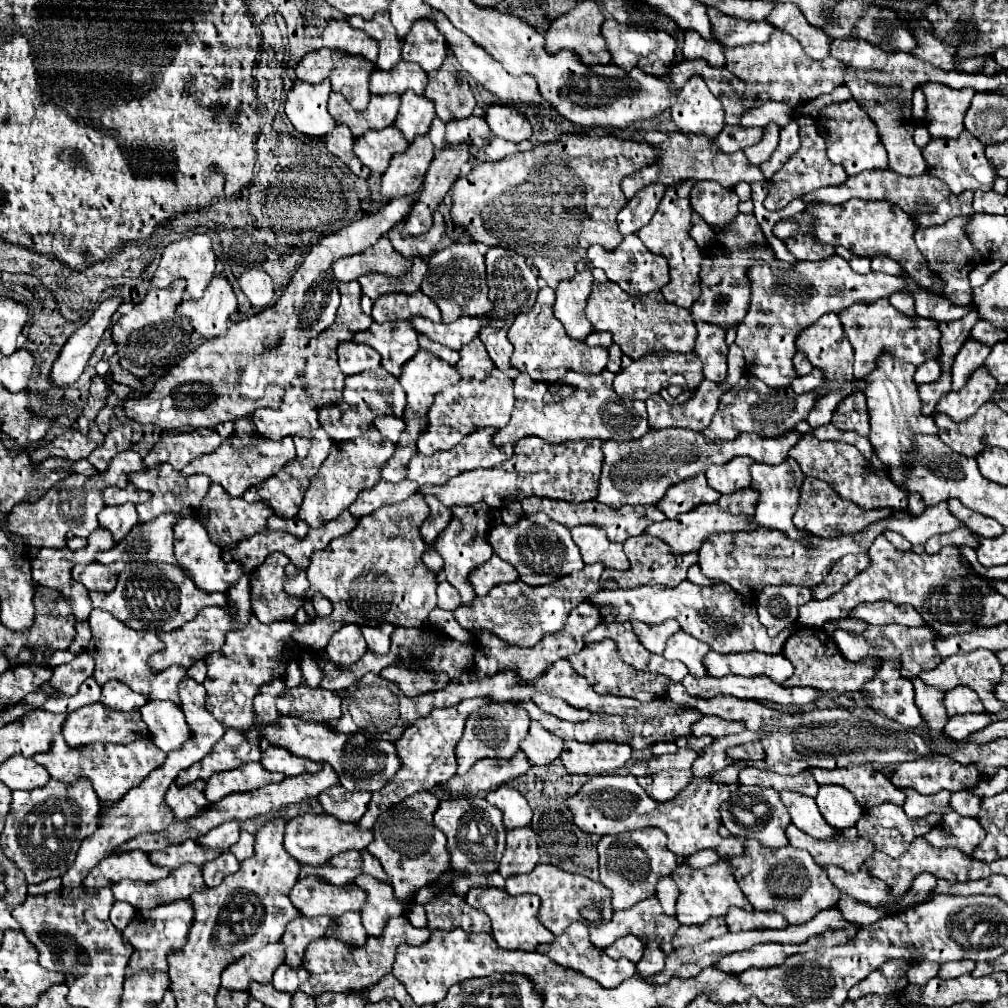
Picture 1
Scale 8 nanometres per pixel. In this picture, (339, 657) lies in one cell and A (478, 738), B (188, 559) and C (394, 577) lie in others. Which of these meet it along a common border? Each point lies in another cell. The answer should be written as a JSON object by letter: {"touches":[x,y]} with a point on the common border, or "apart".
{"A":"apart","B":"apart","C":{"touches":[347,624]}}

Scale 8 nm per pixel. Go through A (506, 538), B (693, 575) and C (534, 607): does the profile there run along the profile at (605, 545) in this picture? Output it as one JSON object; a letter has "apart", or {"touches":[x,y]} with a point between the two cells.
{"A":{"touches":[577,547]},"B":"apart","C":{"touches":[599,563]}}

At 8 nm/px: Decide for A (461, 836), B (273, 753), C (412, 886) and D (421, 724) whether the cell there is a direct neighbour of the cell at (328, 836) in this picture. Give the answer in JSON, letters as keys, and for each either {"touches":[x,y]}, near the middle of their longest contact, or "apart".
{"A":"apart","B":"apart","C":{"touches":[372,838]},"D":{"touches":[361,828]}}

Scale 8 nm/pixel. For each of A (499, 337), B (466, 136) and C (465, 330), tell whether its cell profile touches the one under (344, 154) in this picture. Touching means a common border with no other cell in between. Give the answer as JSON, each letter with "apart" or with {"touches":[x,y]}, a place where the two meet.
{"A":"apart","B":"apart","C":"apart"}

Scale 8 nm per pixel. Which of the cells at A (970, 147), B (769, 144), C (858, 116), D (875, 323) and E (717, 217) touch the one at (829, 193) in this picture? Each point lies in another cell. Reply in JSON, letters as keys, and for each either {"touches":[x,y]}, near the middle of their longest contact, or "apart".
{"A":{"touches":[948,185]},"B":"apart","C":{"touches":[868,170]},"D":"apart","E":"apart"}

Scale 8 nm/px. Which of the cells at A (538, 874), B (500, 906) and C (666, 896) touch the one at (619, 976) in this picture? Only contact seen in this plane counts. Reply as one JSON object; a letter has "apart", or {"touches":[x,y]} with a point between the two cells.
{"A":{"touches":[568,926]},"B":{"touches":[544,943]},"C":"apart"}

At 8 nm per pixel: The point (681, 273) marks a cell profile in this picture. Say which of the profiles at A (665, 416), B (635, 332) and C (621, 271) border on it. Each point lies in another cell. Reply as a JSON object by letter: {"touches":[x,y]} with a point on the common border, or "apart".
{"A":"apart","B":{"touches":[672,303]},"C":{"touches":[657,254]}}

